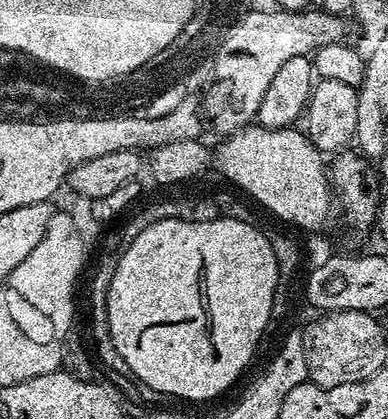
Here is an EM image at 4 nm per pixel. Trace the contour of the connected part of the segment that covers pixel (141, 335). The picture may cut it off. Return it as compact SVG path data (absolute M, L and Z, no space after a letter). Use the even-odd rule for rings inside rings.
M221 215L212 222L188 222L181 218L166 218L142 231L130 243L125 253L118 259L117 269L110 281L108 293L108 321L114 346L126 359L127 366L133 372L135 380L141 386L149 385L156 393L169 393L172 397L181 397L184 401L208 401L228 389L240 377L240 372L252 361L260 340L264 337L264 328L269 328L271 305L274 303L276 284L281 279L274 249L268 241L265 230L255 229L248 221L239 221L236 217Z

